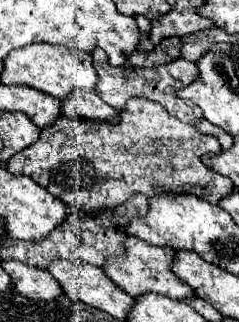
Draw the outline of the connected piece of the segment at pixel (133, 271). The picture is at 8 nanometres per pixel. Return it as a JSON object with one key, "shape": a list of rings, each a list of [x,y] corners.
{"shape":[[[128,236],[124,240],[124,256],[118,258],[108,258],[102,264],[104,274],[118,286],[122,288],[126,294],[136,296],[136,294],[146,294],[146,292],[156,292],[168,298],[176,298],[176,300],[184,300],[194,296],[190,286],[180,282],[180,278],[174,278],[172,274],[172,260],[174,260],[174,250],[168,250],[164,246],[148,246],[148,242],[140,242],[140,238],[132,238]]]}

